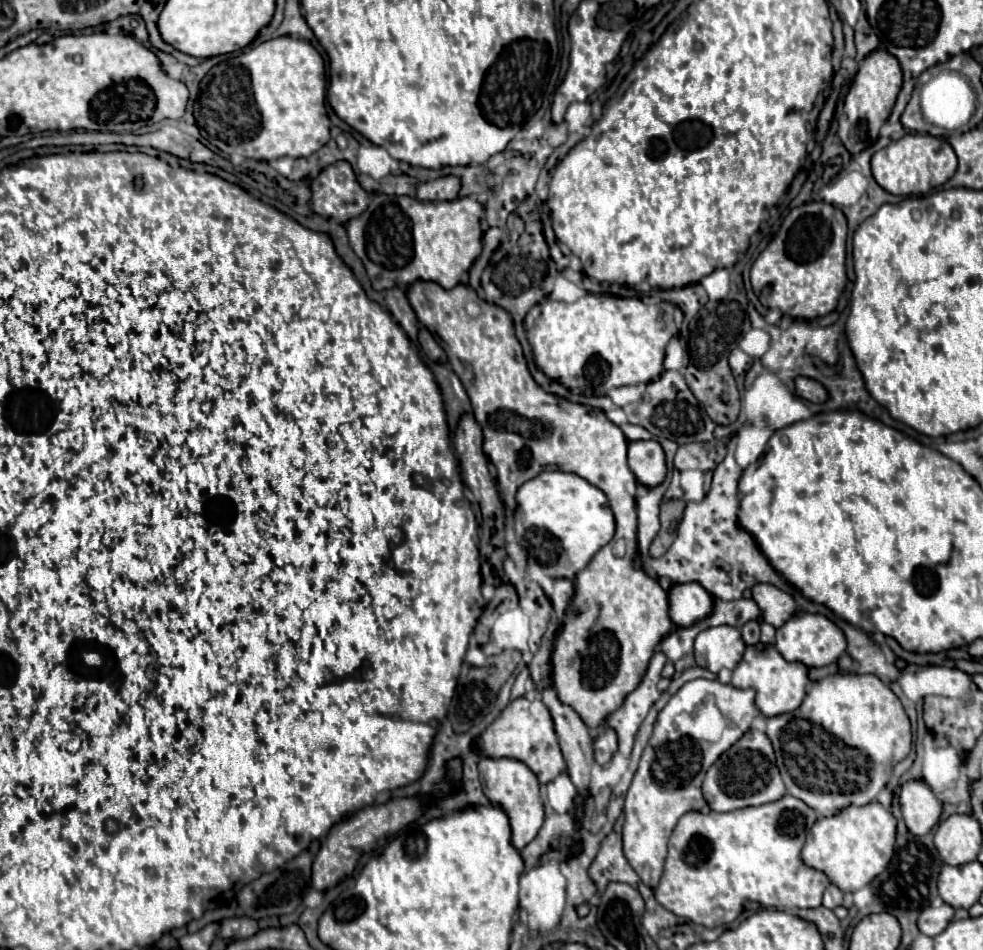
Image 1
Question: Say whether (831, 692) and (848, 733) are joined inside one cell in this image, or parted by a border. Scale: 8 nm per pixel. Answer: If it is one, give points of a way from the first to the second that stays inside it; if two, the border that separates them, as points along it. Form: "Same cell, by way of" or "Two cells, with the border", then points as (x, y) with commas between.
Same cell, by way of (834, 711)

